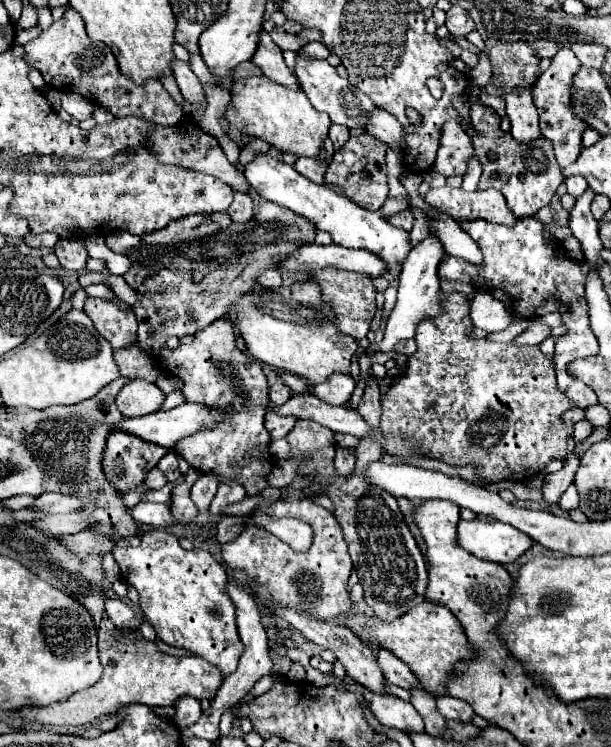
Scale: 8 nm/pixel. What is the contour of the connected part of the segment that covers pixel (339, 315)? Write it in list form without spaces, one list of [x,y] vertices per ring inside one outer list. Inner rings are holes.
[[[324,268],[324,270],[316,270],[314,274],[306,274],[308,280],[314,280],[320,286],[320,294],[322,300],[326,304],[332,306],[334,312],[334,322],[336,328],[342,330],[344,334],[352,336],[354,340],[360,340],[368,334],[370,330],[370,322],[376,314],[376,286],[372,284],[372,278],[368,278],[366,274],[356,274],[356,272],[348,272],[348,270],[336,270],[336,268]]]

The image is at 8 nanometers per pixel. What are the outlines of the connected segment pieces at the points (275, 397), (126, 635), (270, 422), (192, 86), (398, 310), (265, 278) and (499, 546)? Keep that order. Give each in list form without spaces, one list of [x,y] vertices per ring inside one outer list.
[[[276,382],[274,386],[270,386],[270,402],[272,402],[272,404],[282,406],[284,402],[288,402],[288,400],[290,400],[290,396],[292,396],[290,388],[288,388],[288,386],[284,386],[282,382]]]
[[[108,618],[102,620],[98,628],[98,648],[100,648],[100,664],[104,674],[96,686],[74,694],[64,702],[56,702],[44,708],[20,708],[14,714],[40,724],[56,724],[56,726],[82,726],[86,722],[96,722],[100,716],[108,716],[118,712],[120,708],[142,702],[146,706],[174,706],[174,702],[182,696],[192,696],[196,700],[216,698],[218,688],[222,686],[222,672],[206,662],[200,656],[168,656],[158,650],[156,642],[146,640],[140,632],[126,632],[112,626]]]
[[[266,410],[266,430],[270,432],[270,438],[272,440],[278,440],[278,438],[286,438],[286,434],[294,428],[296,424],[296,418],[294,416],[280,416],[276,414],[274,410]]]
[[[174,58],[170,66],[172,66],[172,74],[174,74],[176,82],[178,82],[178,88],[180,88],[182,96],[188,102],[200,106],[204,102],[204,92],[202,92],[202,84],[198,82],[198,78],[190,70],[190,66],[186,62],[178,60],[178,58]]]
[[[428,236],[426,240],[422,240],[416,248],[410,250],[408,258],[402,264],[402,272],[400,272],[400,286],[398,286],[398,302],[394,306],[394,310],[390,312],[388,318],[388,326],[386,326],[386,334],[384,340],[380,344],[380,350],[384,352],[392,352],[394,344],[398,340],[406,340],[406,338],[414,338],[414,330],[416,324],[424,318],[424,316],[434,316],[440,306],[436,302],[438,292],[440,292],[440,280],[438,280],[438,266],[442,260],[442,244],[436,236]]]
[[[268,268],[258,276],[258,282],[266,288],[278,288],[282,284],[282,278],[280,278],[280,272],[276,268]]]
[[[474,518],[470,522],[460,520],[458,542],[470,554],[498,564],[514,562],[534,544],[530,536],[526,536],[524,532],[516,530],[506,522],[482,518]]]

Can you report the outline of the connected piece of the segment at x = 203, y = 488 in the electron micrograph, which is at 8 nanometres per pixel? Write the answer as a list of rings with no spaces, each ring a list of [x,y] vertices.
[[[200,474],[196,484],[192,486],[192,502],[196,504],[196,508],[200,512],[208,510],[214,494],[216,494],[216,488],[218,488],[218,478],[216,474]]]

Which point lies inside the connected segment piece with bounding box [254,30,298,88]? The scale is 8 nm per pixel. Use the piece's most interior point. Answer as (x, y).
(268, 56)

